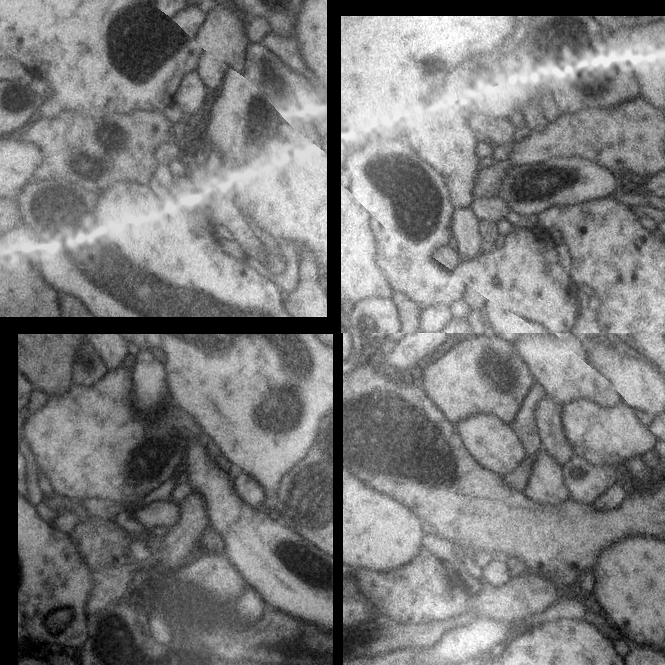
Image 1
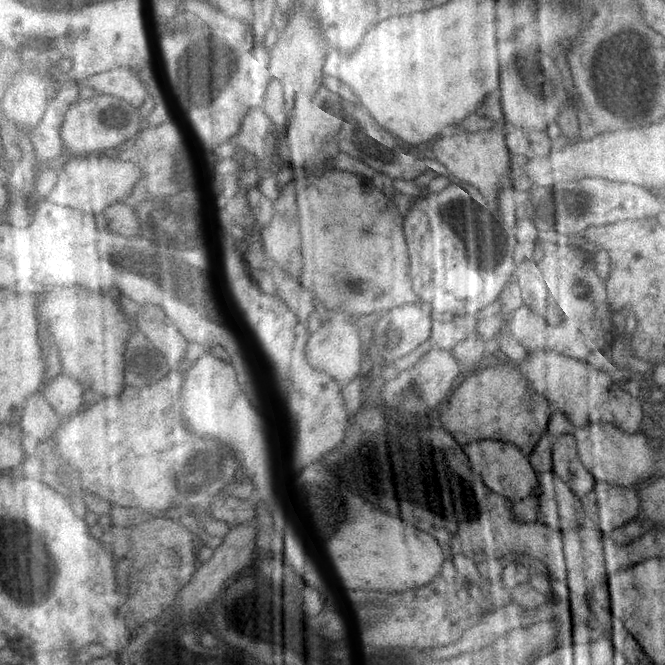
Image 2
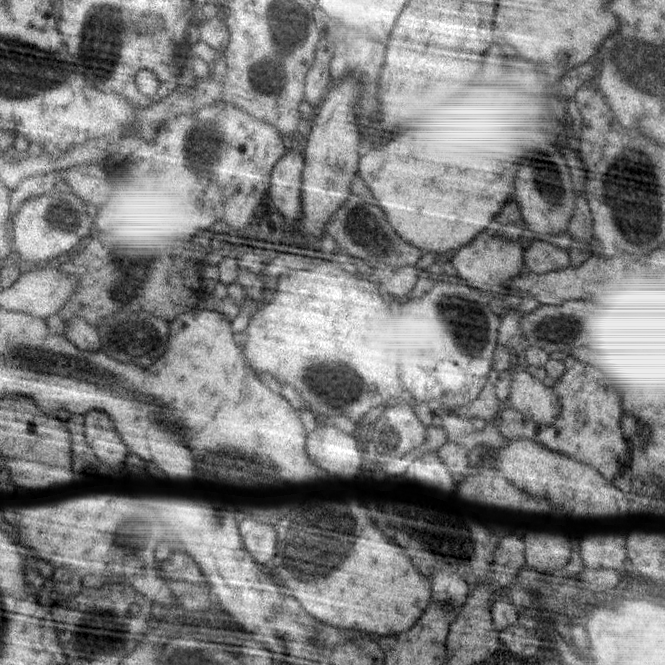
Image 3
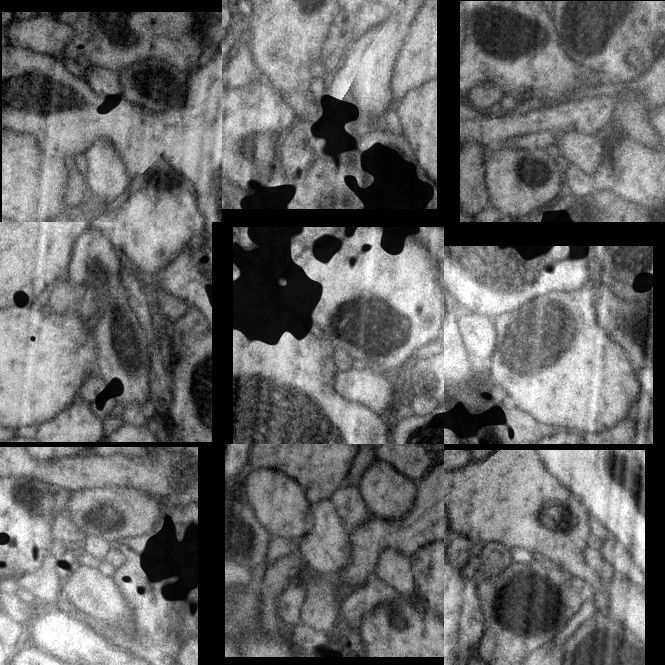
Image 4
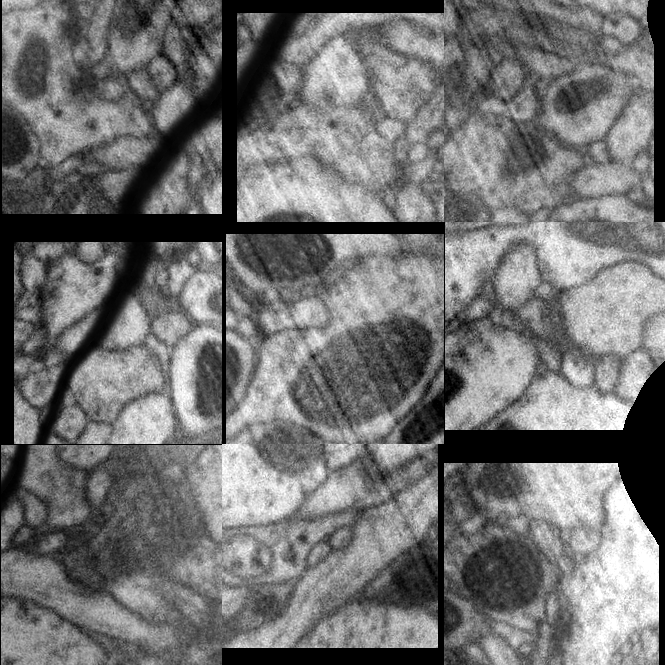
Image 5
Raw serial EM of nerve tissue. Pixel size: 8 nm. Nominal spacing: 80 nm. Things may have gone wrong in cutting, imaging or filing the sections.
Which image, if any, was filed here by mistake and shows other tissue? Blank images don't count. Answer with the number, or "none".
none

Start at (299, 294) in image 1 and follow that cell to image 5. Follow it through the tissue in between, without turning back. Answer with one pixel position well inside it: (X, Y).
(286, 315)

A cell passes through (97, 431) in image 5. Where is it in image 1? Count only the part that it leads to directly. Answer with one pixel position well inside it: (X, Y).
(547, 486)

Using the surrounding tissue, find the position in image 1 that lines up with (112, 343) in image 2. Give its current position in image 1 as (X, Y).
(54, 342)

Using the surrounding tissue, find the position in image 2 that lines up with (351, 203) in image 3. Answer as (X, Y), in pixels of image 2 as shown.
(319, 95)

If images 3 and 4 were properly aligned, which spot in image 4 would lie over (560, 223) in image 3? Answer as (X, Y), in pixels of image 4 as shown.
(147, 408)

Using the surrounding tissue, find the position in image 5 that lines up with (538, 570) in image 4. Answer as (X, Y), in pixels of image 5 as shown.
(499, 538)

